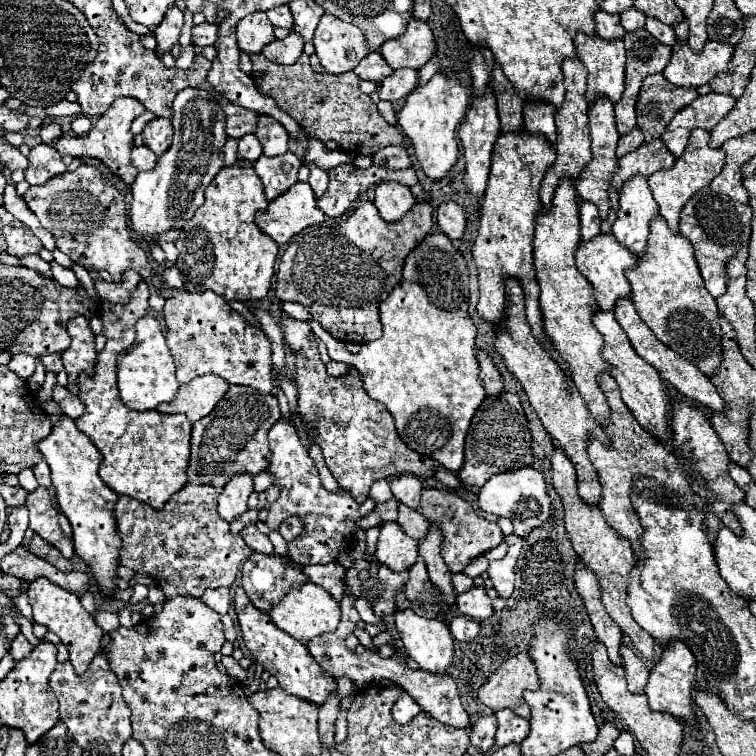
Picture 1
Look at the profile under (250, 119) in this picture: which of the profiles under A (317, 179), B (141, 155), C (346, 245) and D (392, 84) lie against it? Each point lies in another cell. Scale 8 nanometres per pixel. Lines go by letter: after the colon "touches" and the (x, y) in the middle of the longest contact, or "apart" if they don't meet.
A: apart
B: apart
C: apart
D: apart

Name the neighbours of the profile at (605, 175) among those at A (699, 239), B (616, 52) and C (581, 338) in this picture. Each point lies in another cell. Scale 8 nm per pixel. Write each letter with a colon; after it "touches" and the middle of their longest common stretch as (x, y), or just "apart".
A: apart
B: touches (605, 97)
C: touches (575, 191)

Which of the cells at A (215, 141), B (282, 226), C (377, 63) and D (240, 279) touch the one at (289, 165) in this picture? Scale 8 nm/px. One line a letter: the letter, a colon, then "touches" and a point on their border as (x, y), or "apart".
A: apart
B: touches (285, 191)
C: apart
D: touches (261, 182)

